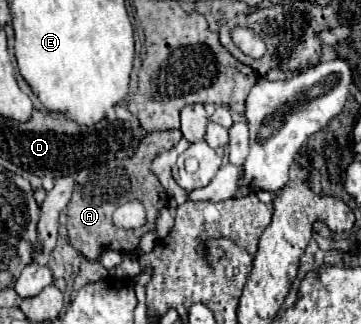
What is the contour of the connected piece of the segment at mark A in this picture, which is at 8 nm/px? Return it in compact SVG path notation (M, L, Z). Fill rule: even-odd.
M155 131L147 133L145 139L139 145L139 151L121 161L109 161L105 167L99 169L83 169L77 175L77 183L73 189L73 197L67 205L67 231L69 231L69 241L75 247L77 253L81 253L89 261L99 261L103 251L123 251L123 253L137 253L139 239L155 229L155 219L159 211L167 205L167 193L159 179L149 171L149 161L159 155L165 149L175 147L181 141L181 131ZM127 199L141 199L141 203L147 209L147 223L137 229L137 231L125 231L117 229L111 221L113 205L117 201L127 201Z

